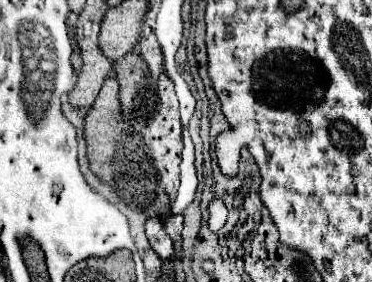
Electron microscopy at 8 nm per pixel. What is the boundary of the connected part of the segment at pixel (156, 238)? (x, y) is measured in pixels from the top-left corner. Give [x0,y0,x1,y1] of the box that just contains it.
[146,217,174,259]

